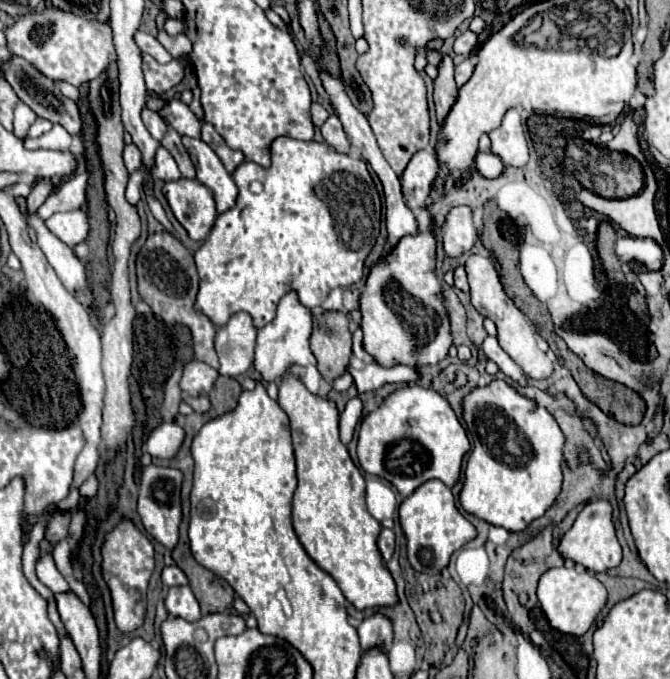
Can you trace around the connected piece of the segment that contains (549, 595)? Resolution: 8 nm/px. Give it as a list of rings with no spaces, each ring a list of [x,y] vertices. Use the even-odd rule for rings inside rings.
[[[563,565],[557,569],[549,569],[547,573],[541,575],[537,597],[551,627],[555,627],[561,633],[579,637],[589,631],[589,627],[597,621],[597,615],[603,611],[607,603],[607,589],[587,570],[577,571],[575,568]]]

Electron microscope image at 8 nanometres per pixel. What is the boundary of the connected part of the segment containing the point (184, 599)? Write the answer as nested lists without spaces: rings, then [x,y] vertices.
[[[189,585],[171,587],[167,593],[167,599],[165,599],[165,607],[171,617],[183,617],[185,621],[191,621],[191,623],[199,621],[199,617],[201,617],[199,603]]]

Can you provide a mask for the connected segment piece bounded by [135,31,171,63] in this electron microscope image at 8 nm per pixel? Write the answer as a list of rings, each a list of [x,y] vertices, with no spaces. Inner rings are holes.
[[[137,31],[137,33],[135,33],[135,43],[137,43],[137,47],[141,49],[141,53],[151,55],[151,57],[157,59],[159,63],[167,63],[167,61],[171,61],[171,55],[165,51],[165,47],[163,47],[155,37],[151,37],[149,33]]]

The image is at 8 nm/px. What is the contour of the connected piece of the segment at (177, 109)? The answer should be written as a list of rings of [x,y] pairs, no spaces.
[[[171,99],[169,105],[161,109],[161,117],[165,117],[179,135],[201,139],[201,123],[191,113],[189,105],[185,105],[183,101]]]

